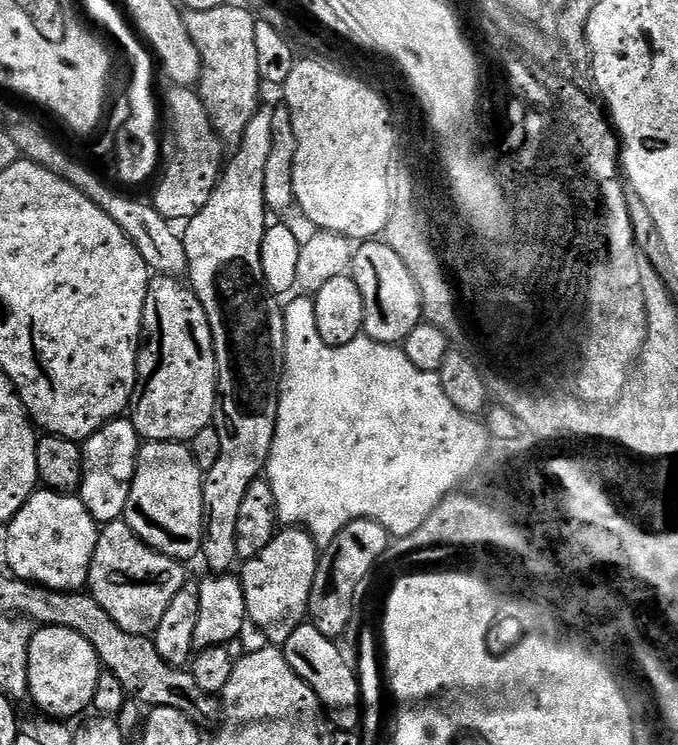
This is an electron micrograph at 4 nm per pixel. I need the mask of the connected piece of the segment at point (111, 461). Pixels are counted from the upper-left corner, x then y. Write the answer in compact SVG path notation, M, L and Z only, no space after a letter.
M128 418L109 420L89 440L83 441L84 477L78 495L97 524L111 524L113 520L123 517L126 498L130 498L130 486L134 482L136 459L141 447L140 435Z

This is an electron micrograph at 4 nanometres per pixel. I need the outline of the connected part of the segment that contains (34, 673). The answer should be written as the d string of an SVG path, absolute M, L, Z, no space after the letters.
M37 627L32 634L30 650L28 651L28 696L38 707L43 715L48 718L55 718L61 722L71 721L71 716L83 717L84 711L92 708L95 686L102 673L102 665L94 646L82 638L74 630L65 628Z

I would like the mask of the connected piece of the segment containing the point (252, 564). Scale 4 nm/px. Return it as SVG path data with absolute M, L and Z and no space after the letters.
M284 526L276 533L276 537L258 554L253 560L243 561L244 569L238 572L238 579L244 597L246 598L246 610L248 611L248 620L265 636L267 643L272 646L283 646L298 630L300 624L305 623L308 615L308 603L310 602L310 590L314 586L314 574L316 573L316 562L318 559L318 546L313 542L312 536L303 528L295 526Z

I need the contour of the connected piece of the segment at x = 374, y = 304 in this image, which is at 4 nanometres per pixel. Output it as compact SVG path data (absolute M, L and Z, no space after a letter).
M383 239L363 241L352 253L352 281L362 290L364 299L363 335L379 344L403 345L404 339L425 319L425 304L420 284Z

